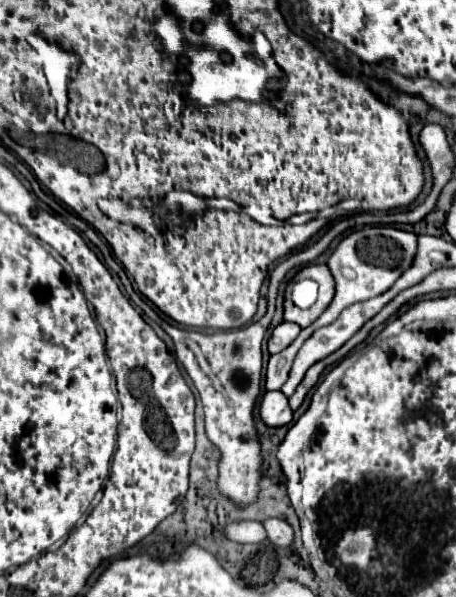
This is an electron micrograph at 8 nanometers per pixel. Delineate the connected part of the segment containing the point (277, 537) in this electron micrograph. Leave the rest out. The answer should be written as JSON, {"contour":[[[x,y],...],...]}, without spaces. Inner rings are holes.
{"contour":[[[265,519],[263,527],[267,531],[267,537],[271,537],[271,543],[277,547],[289,547],[293,543],[293,529],[283,519]]]}

